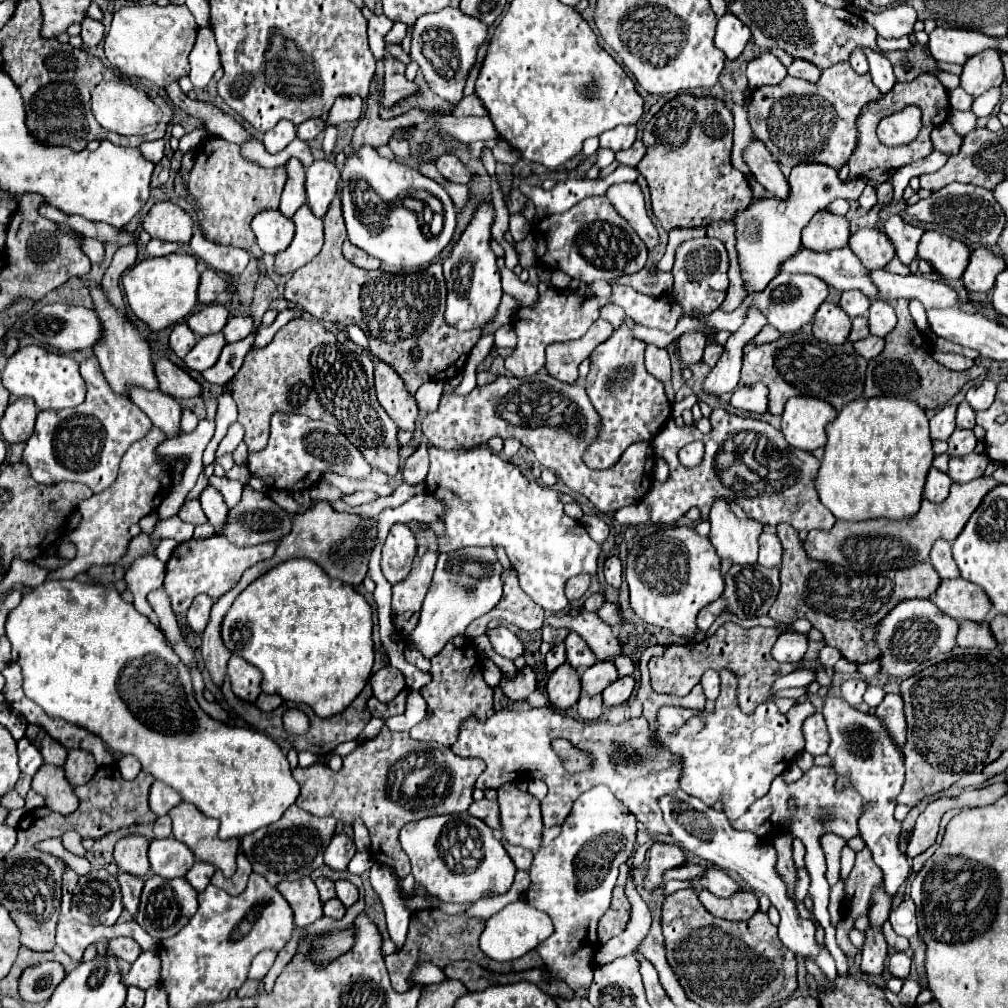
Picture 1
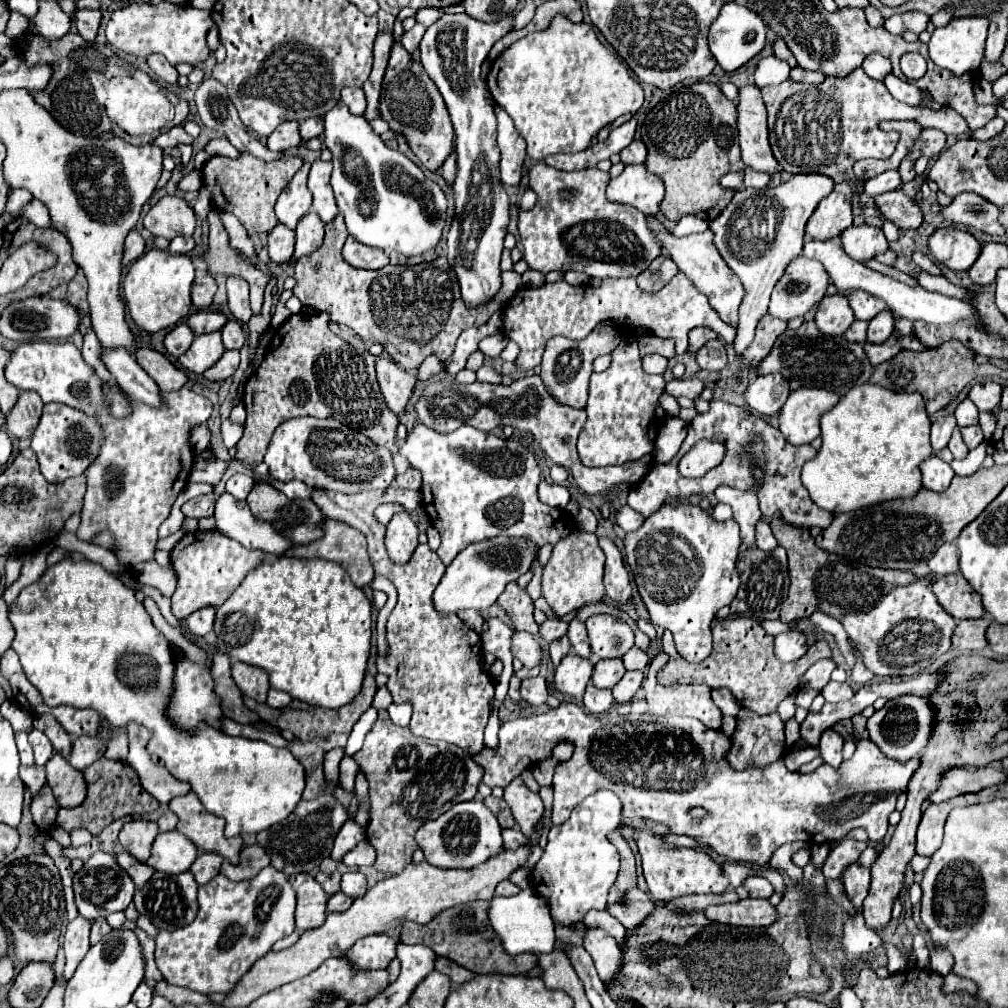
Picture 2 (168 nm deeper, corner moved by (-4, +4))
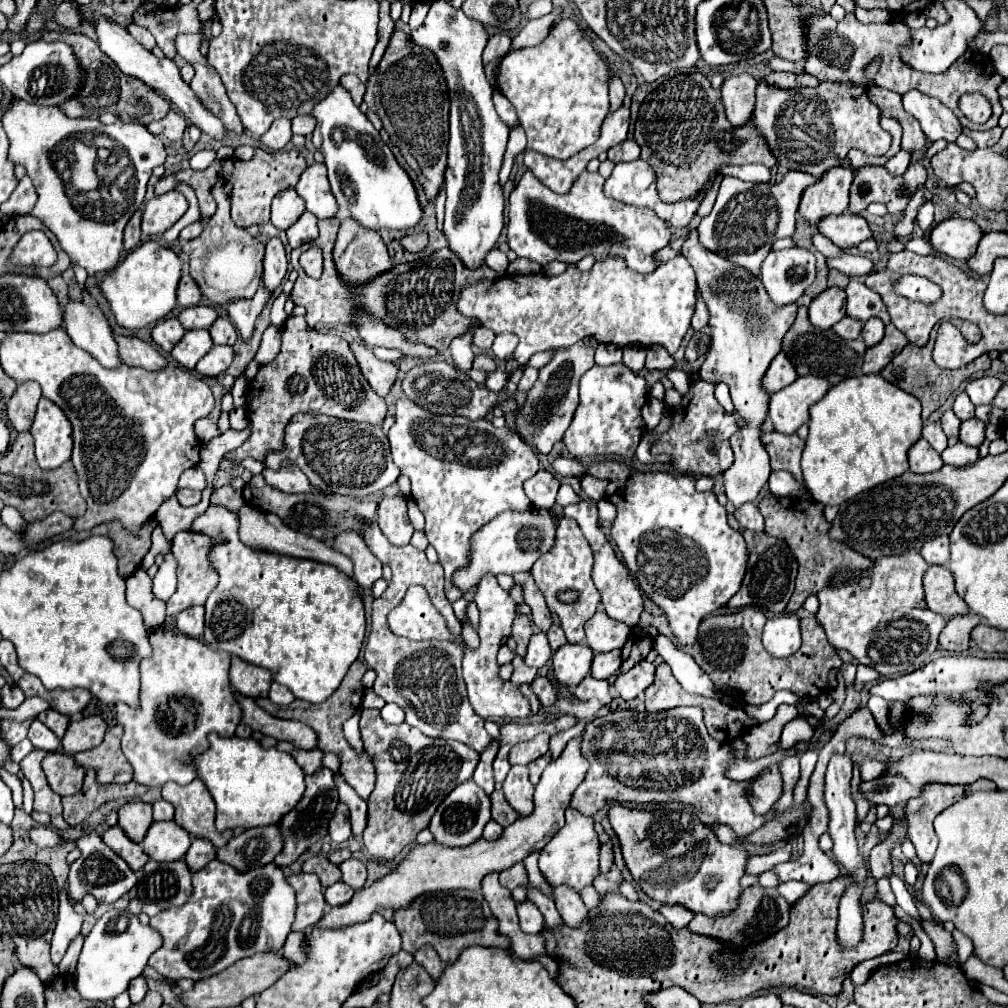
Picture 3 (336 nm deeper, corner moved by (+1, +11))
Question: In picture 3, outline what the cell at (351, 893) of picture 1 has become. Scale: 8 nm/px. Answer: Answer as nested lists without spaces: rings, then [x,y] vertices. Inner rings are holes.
[[[348,858],[340,864],[340,870],[342,870],[342,882],[360,890],[366,882],[366,866],[362,860],[358,858]]]

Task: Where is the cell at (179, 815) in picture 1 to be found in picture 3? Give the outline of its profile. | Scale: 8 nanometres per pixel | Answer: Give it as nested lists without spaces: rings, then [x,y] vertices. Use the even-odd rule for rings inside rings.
[[[200,778],[192,780],[186,786],[180,786],[176,782],[166,782],[162,786],[162,798],[172,802],[172,806],[176,808],[174,816],[176,824],[188,830],[194,838],[210,840],[216,848],[222,848],[230,840],[232,836],[230,830],[222,834],[214,826],[216,806],[208,788]]]

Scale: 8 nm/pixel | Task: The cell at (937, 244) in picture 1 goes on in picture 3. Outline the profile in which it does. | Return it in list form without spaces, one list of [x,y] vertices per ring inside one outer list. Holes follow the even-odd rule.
[[[948,218],[932,228],[930,242],[944,256],[956,260],[968,260],[982,238],[982,230],[976,222],[964,218]]]

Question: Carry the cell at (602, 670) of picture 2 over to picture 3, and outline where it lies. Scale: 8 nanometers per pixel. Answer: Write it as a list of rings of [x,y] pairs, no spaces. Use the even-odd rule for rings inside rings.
[[[620,650],[596,654],[592,660],[592,676],[596,676],[598,680],[606,680],[608,676],[612,676],[620,668],[620,664],[622,664]]]

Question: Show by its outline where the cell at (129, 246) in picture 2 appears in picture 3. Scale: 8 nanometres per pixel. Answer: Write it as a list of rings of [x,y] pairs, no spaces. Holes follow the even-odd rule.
[[[134,212],[124,230],[124,248],[126,250],[132,250],[140,242],[140,218],[142,218],[142,212]]]

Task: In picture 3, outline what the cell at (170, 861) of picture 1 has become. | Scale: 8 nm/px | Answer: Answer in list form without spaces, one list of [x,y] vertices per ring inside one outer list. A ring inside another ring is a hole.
[[[174,820],[152,822],[140,846],[152,860],[172,862],[172,860],[180,860],[190,848],[190,834]]]

